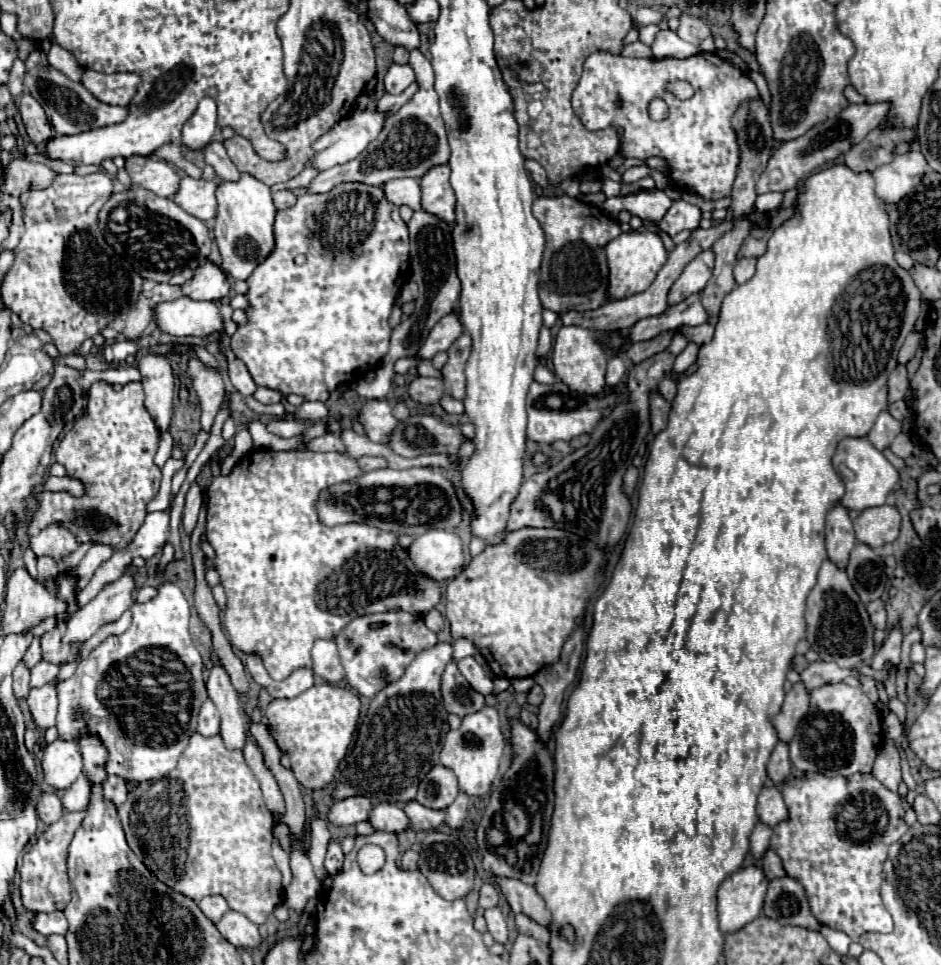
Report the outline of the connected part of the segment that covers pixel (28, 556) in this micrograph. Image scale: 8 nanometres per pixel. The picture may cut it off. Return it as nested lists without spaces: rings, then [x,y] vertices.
[[[27,548],[27,550],[25,550],[25,554],[23,554],[23,560],[25,560],[25,568],[29,570],[29,574],[31,574],[32,578],[37,583],[41,584],[41,582],[39,582],[39,578],[37,578],[37,556],[35,555],[35,552],[31,550],[31,548]]]

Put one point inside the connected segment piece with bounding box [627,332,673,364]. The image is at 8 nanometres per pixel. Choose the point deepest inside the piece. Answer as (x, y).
(643, 351)

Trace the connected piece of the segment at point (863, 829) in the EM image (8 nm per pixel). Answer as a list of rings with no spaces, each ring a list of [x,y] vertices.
[[[809,772],[803,774],[791,792],[785,792],[785,804],[789,808],[789,818],[773,826],[771,848],[781,858],[785,872],[803,884],[813,916],[823,926],[845,932],[851,940],[857,940],[863,932],[891,932],[893,918],[881,900],[881,870],[889,846],[909,830],[903,820],[905,810],[899,794],[887,790],[871,774],[855,774],[847,778]]]

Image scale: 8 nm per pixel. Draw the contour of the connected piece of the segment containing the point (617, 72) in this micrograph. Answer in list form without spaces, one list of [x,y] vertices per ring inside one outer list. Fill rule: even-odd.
[[[599,50],[599,52],[593,52],[583,64],[583,76],[579,80],[579,86],[573,92],[573,108],[587,130],[601,130],[607,126],[621,130],[623,132],[621,154],[625,158],[647,160],[649,156],[661,156],[669,162],[671,178],[675,180],[677,188],[683,190],[685,186],[707,200],[717,200],[731,194],[731,186],[741,162],[741,150],[737,144],[737,134],[731,126],[731,116],[737,112],[743,100],[751,102],[751,100],[757,100],[757,96],[759,92],[751,82],[751,78],[745,76],[731,62],[719,58],[717,54],[695,54],[685,60],[655,60],[655,58],[625,58],[625,56],[615,56],[611,52]],[[677,80],[689,82],[693,86],[695,94],[689,100],[679,100],[675,94],[671,94],[665,88],[667,84]],[[651,98],[663,98],[667,102],[669,106],[667,120],[655,122],[649,118],[647,106]]]

